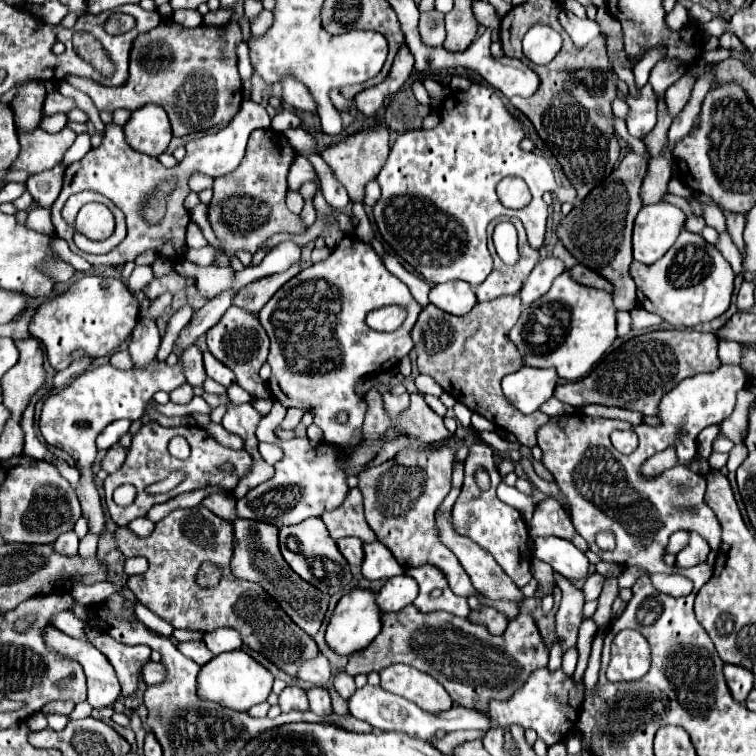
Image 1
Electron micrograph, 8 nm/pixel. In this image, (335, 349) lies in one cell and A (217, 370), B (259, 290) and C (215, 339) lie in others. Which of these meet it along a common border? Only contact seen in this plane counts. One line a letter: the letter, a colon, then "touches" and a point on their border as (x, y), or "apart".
A: apart
B: touches (278, 289)
C: touches (266, 334)

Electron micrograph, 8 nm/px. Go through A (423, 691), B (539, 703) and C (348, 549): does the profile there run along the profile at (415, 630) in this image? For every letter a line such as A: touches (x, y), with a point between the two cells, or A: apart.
A: touches (423, 673)
B: touches (517, 690)
C: apart

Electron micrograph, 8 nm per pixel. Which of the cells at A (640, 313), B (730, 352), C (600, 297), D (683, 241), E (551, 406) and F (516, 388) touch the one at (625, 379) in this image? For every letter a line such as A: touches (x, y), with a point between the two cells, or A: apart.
A: touches (639, 334)
B: touches (717, 352)
C: touches (575, 380)
D: touches (684, 328)
E: touches (565, 403)
F: touches (554, 387)

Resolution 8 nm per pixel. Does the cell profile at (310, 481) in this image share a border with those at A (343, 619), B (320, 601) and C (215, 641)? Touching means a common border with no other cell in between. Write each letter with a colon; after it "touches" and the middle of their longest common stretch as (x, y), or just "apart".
A: apart
B: touches (258, 520)
C: apart

